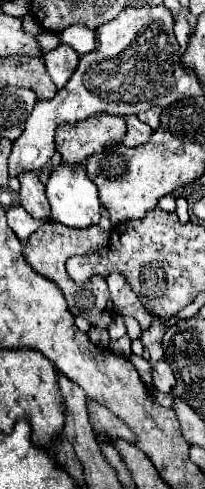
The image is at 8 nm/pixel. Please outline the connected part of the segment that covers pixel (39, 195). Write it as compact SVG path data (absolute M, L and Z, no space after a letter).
M25 171L21 173L21 177L17 177L21 183L19 189L19 199L23 209L35 219L35 221L43 221L43 219L51 219L49 213L49 201L45 195L45 185L39 181L35 171Z

